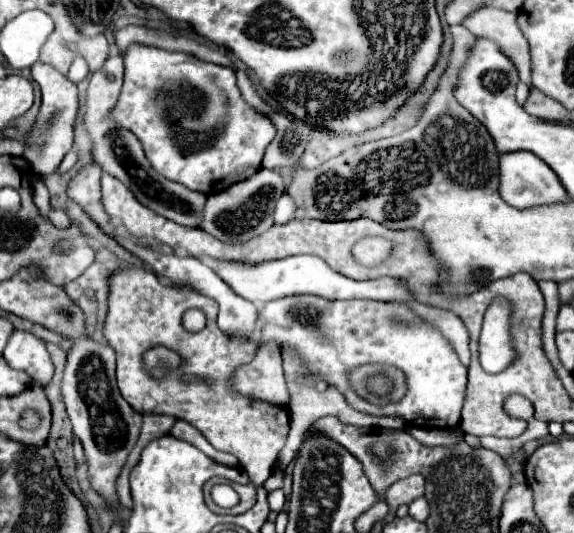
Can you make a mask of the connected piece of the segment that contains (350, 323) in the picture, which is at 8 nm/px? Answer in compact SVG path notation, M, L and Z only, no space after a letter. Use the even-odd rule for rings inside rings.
M290 296L266 302L262 308L262 332L260 342L278 342L280 346L292 346L296 352L306 360L308 368L324 374L326 382L334 388L338 388L346 400L360 412L374 414L374 416L402 416L406 422L420 426L420 428L456 428L460 424L460 410L466 400L466 366L458 360L452 346L436 332L432 326L424 324L422 320L416 320L414 314L396 302L374 302L370 300L370 320L366 312L360 308L358 300L324 300L318 296ZM364 364L386 364L402 368L406 376L406 396L400 398L394 404L376 406L364 400L362 396L354 394L354 388L350 384L350 370L354 366Z

